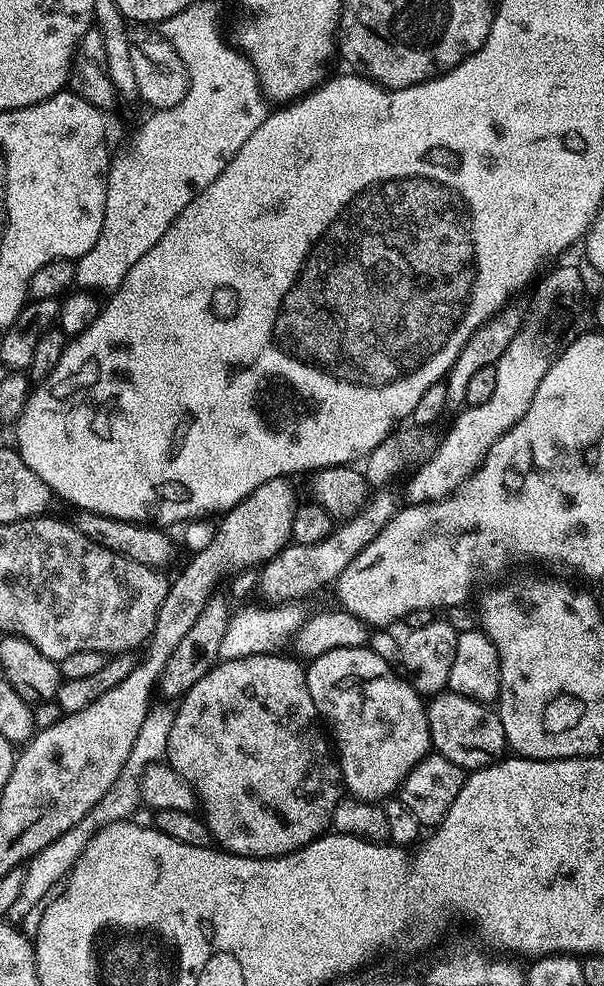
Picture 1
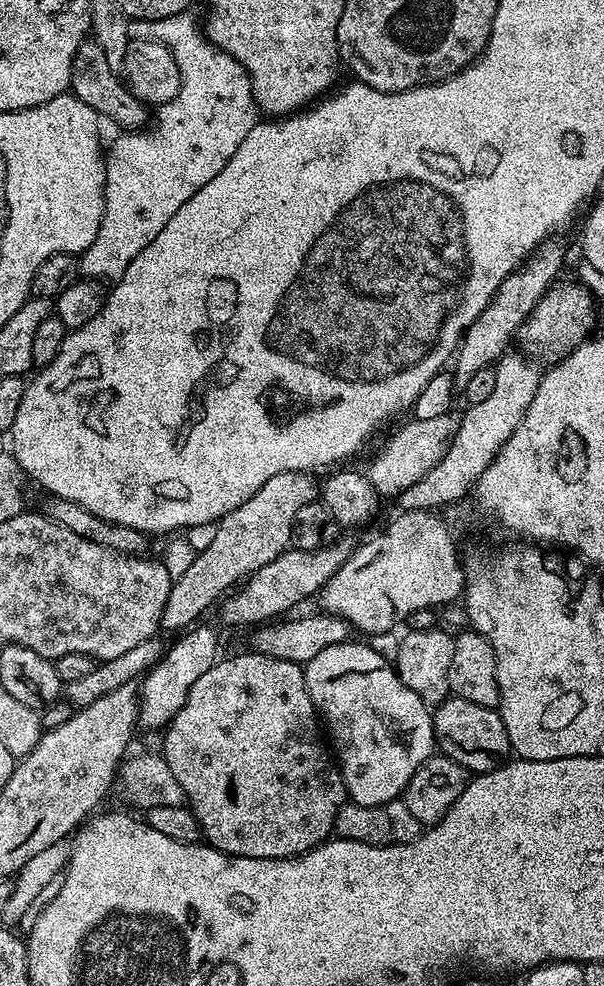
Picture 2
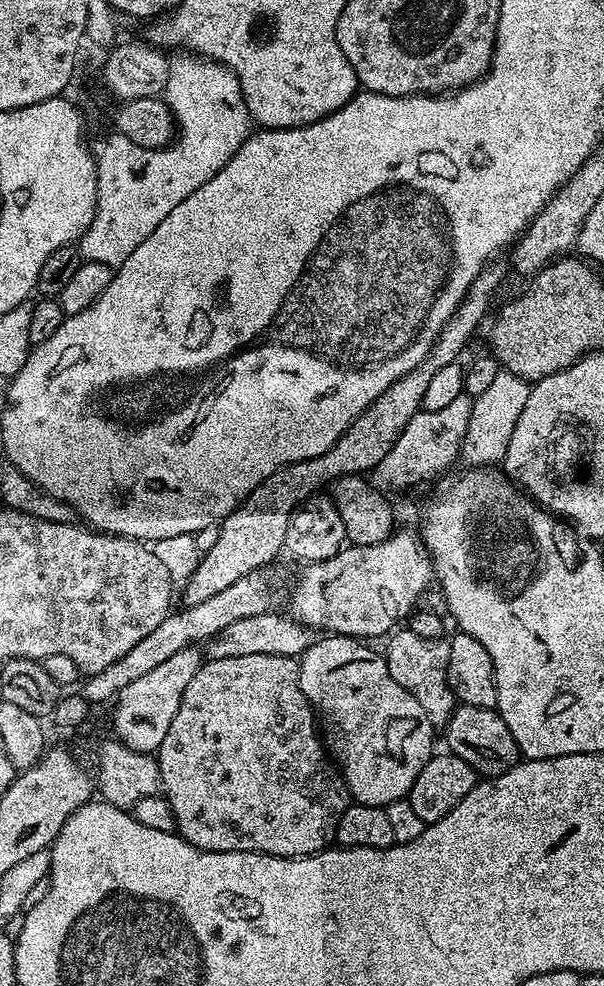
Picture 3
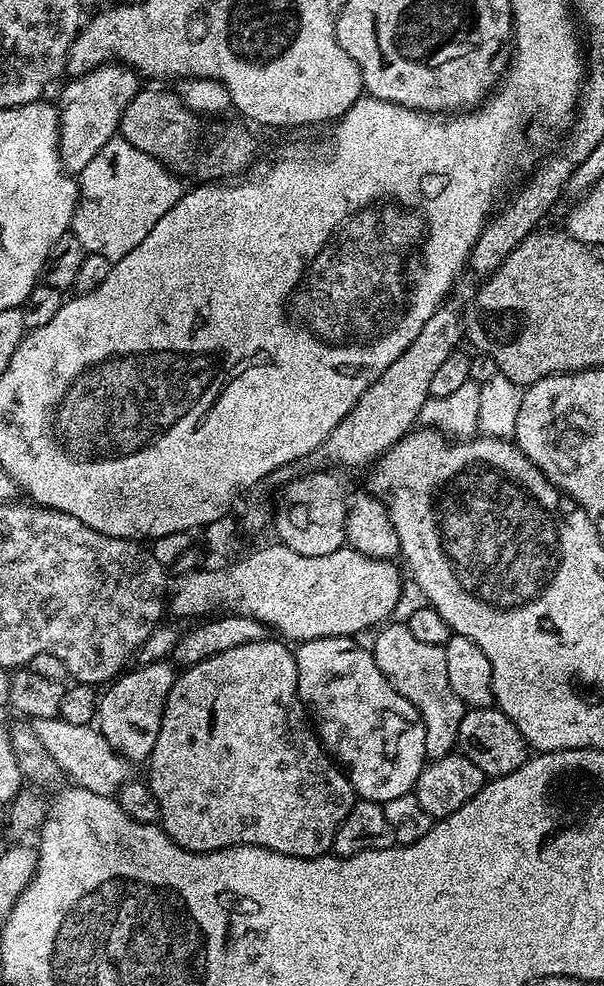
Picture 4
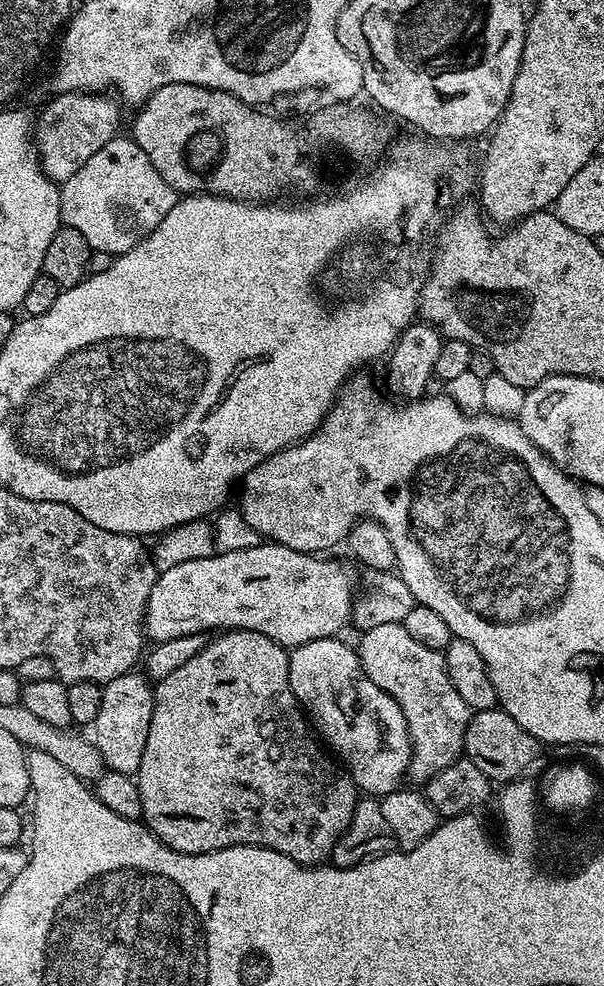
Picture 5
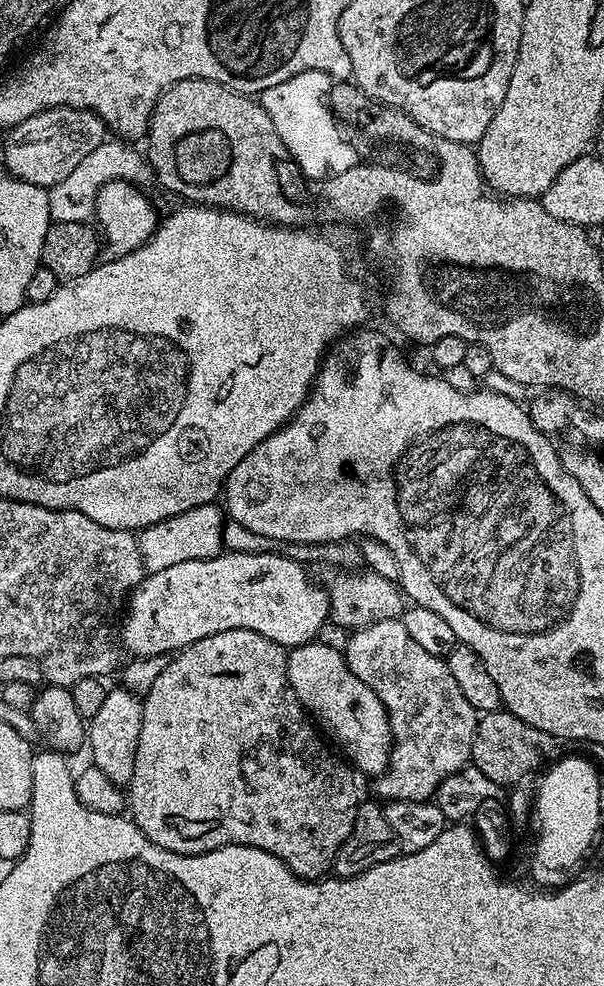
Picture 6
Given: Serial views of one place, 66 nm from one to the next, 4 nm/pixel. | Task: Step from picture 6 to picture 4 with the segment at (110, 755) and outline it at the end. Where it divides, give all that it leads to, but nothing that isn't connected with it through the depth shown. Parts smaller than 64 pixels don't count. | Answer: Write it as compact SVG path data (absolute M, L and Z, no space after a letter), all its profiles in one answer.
M168 662L140 664L117 676L103 689L98 700L98 727L106 742L110 742L110 746L114 746L117 754L125 760L147 761L154 750L158 730L162 726L166 698L177 675L177 669Z

